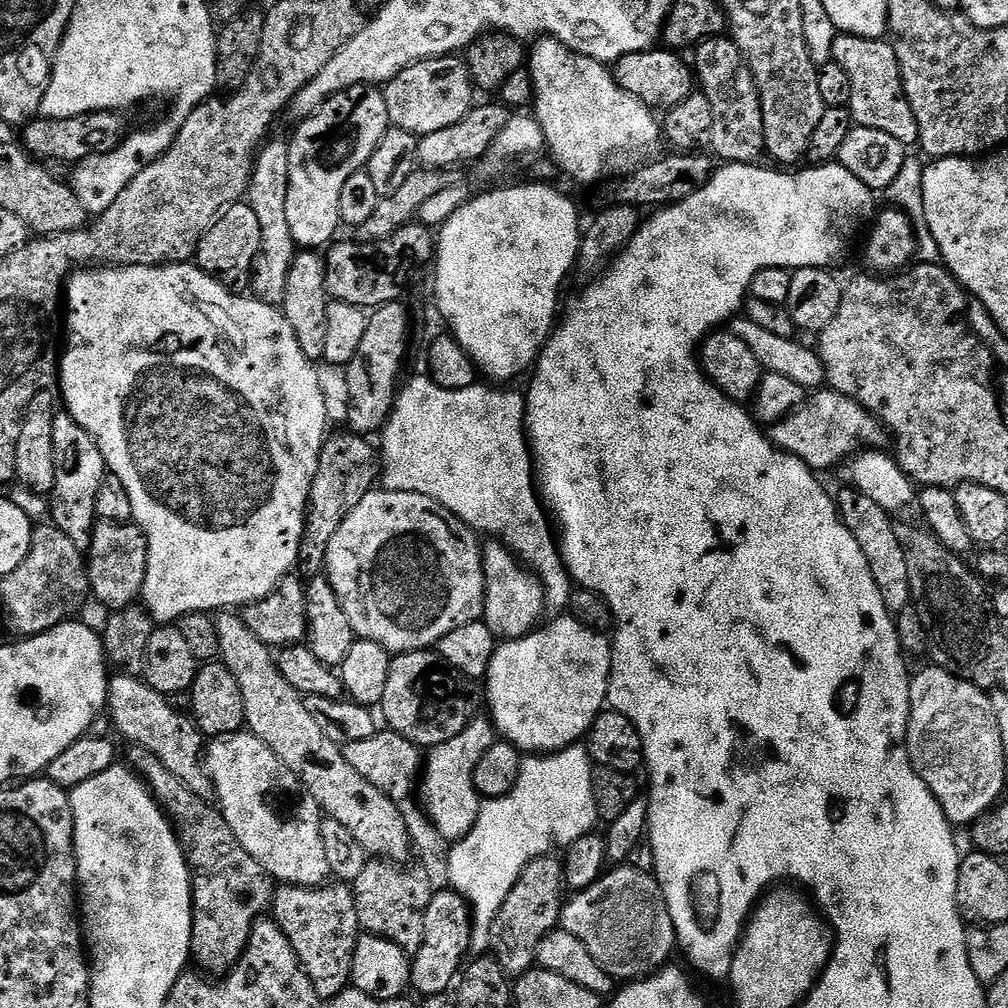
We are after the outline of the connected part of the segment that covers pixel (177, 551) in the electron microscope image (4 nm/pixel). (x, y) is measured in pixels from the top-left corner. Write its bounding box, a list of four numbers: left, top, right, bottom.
[58,262,329,626]

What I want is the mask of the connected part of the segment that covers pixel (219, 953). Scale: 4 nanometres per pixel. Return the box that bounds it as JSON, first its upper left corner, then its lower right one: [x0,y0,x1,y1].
[127,746,274,978]

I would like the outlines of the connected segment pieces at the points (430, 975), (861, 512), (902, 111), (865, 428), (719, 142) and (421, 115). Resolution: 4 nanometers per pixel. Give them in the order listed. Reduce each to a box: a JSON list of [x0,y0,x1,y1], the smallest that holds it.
[[411,890,472,996],[835,487,912,614],[832,35,919,146],[770,390,890,474],[694,38,766,164],[382,54,474,138]]

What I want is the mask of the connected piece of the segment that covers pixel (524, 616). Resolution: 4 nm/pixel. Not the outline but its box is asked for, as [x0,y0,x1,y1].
[482,543,546,641]

